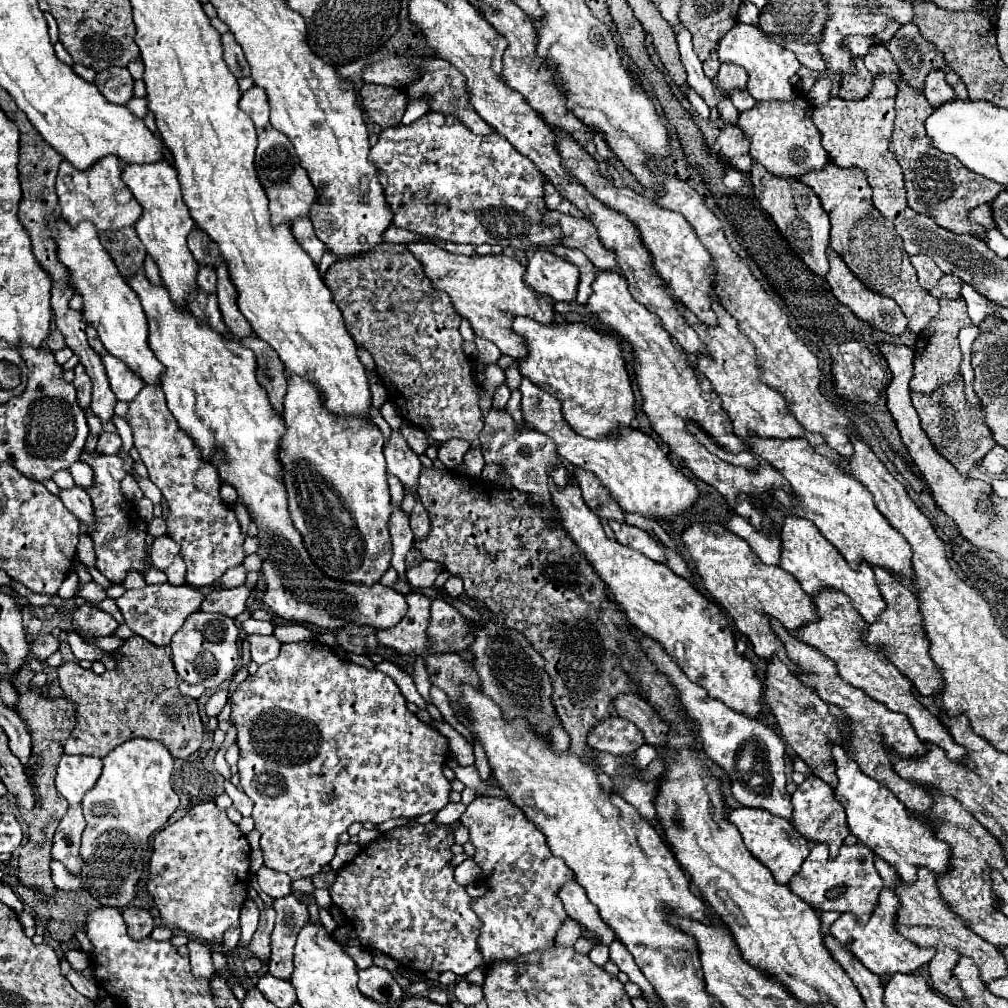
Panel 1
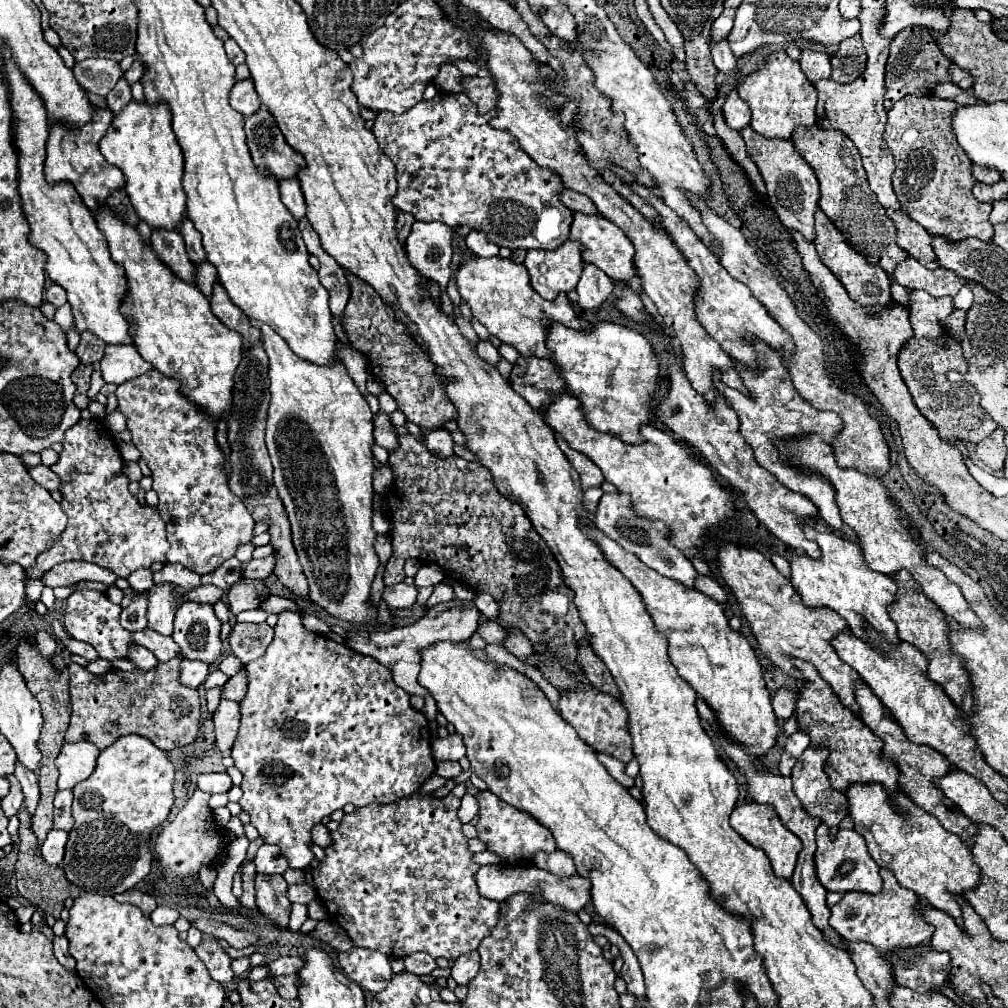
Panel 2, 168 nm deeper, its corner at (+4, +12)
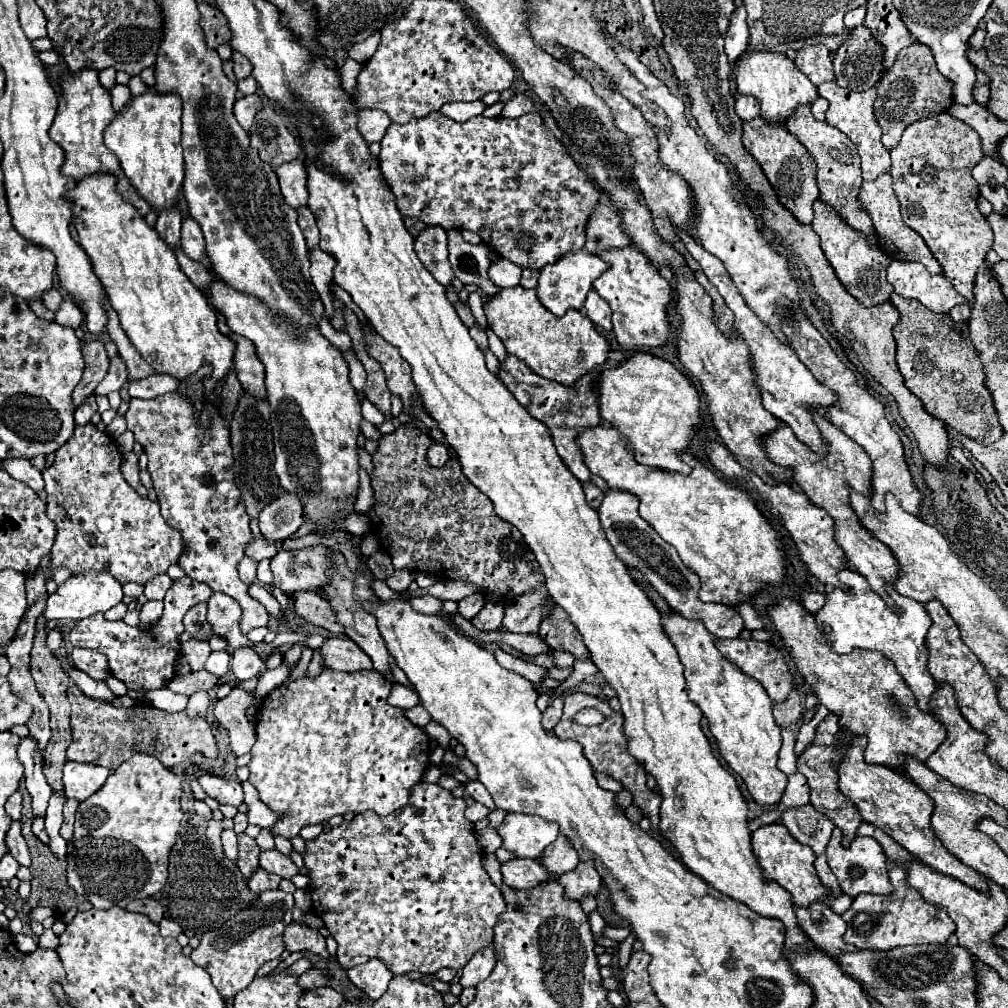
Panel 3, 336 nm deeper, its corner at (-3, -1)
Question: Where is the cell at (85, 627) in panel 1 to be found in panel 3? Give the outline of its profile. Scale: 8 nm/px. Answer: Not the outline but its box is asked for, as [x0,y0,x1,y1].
[68,577,212,691]

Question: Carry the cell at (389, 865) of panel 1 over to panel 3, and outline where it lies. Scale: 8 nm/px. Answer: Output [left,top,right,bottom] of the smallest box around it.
[304,783,506,975]

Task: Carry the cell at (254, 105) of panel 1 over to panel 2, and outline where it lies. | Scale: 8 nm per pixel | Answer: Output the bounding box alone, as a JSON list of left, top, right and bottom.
[231,78,261,116]

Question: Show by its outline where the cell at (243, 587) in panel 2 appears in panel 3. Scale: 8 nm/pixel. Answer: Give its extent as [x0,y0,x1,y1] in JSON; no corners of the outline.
[126,393,270,633]

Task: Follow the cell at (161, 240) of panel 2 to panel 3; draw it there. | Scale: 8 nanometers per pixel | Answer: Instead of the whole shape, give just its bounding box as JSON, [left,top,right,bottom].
[156,205,180,249]

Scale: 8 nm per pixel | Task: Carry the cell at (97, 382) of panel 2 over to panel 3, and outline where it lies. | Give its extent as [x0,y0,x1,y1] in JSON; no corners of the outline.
[96,357,126,395]

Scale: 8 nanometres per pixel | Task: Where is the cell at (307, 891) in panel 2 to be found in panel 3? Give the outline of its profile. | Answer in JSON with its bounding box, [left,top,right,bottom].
[190,889,294,1001]

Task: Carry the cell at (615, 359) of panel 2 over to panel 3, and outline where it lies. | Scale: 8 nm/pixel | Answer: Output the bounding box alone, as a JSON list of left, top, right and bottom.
[596,353,702,475]

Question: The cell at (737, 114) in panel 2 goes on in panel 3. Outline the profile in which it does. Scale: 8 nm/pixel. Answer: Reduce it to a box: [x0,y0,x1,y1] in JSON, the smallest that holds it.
[736,95,760,121]

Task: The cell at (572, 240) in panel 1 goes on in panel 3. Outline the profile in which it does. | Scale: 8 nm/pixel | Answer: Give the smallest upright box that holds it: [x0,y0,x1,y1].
[594,247,672,351]

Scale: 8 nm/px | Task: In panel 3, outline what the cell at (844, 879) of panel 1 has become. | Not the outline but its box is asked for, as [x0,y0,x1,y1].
[826,827,892,897]

